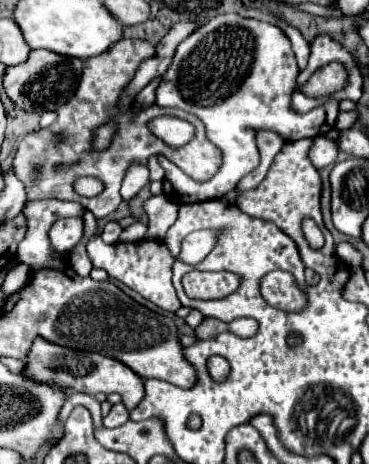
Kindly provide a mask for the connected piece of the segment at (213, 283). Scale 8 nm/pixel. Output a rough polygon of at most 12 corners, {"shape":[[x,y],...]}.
{"shape":[[188,272],[190,298],[226,298],[242,278],[228,272]]}

